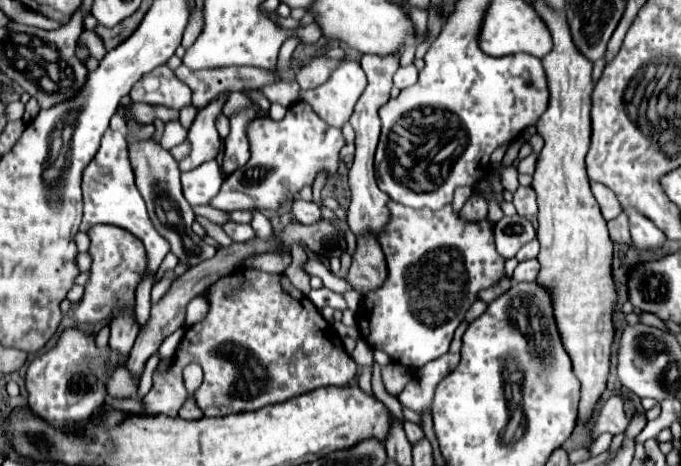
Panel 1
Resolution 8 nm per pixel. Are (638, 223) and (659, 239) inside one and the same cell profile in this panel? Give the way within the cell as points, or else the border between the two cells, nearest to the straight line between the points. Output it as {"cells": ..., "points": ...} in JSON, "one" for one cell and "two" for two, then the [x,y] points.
{"cells":"one","points":[[648,229]]}

